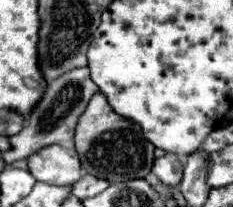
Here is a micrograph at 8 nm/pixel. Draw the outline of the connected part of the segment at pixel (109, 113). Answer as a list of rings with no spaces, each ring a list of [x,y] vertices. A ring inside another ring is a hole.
[[[102,93],[92,95],[92,101],[88,103],[84,117],[80,117],[78,121],[74,143],[76,143],[80,163],[88,169],[88,173],[94,177],[102,177],[110,183],[146,179],[152,171],[154,145],[142,135],[138,123],[114,113],[114,109],[108,105]]]

